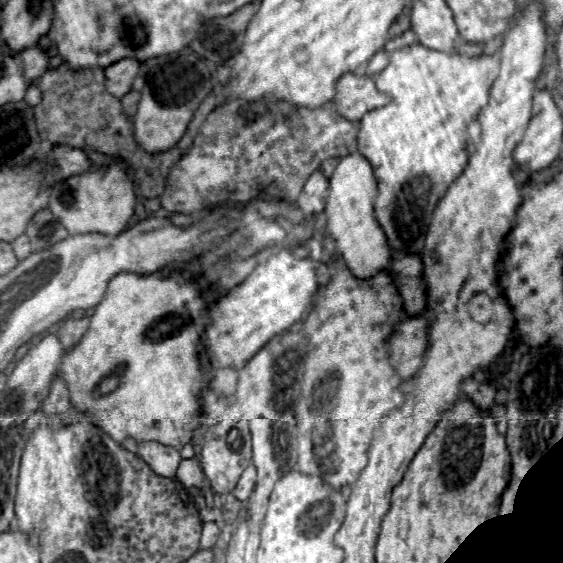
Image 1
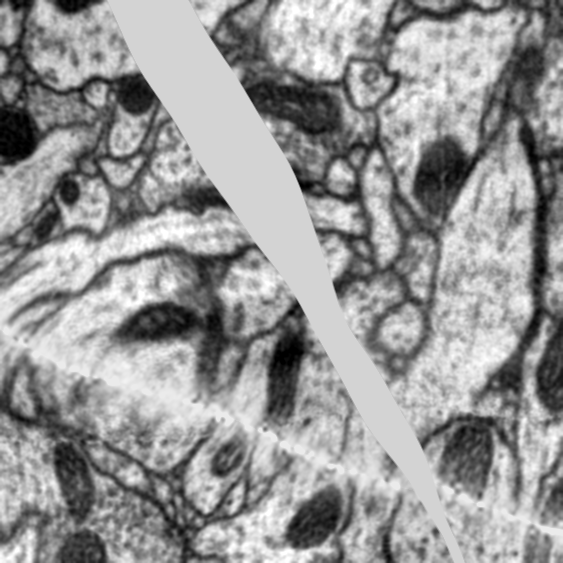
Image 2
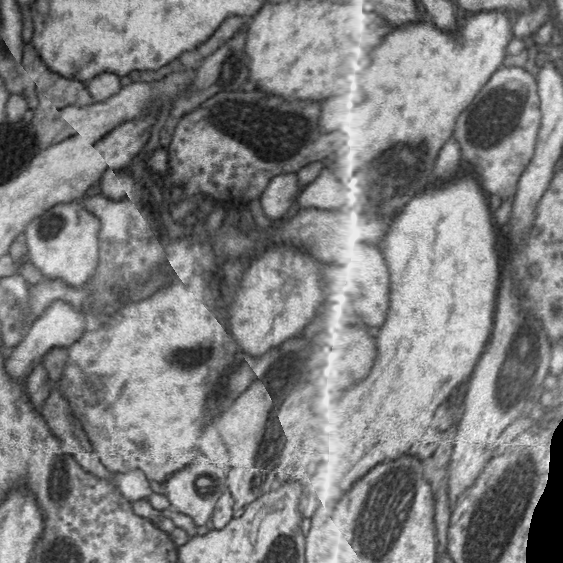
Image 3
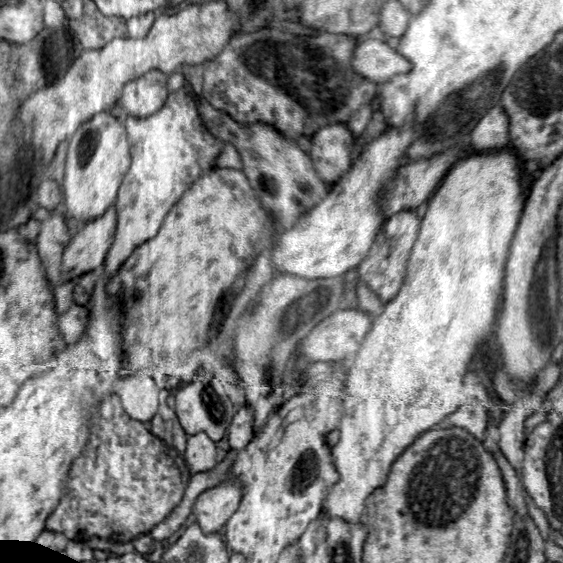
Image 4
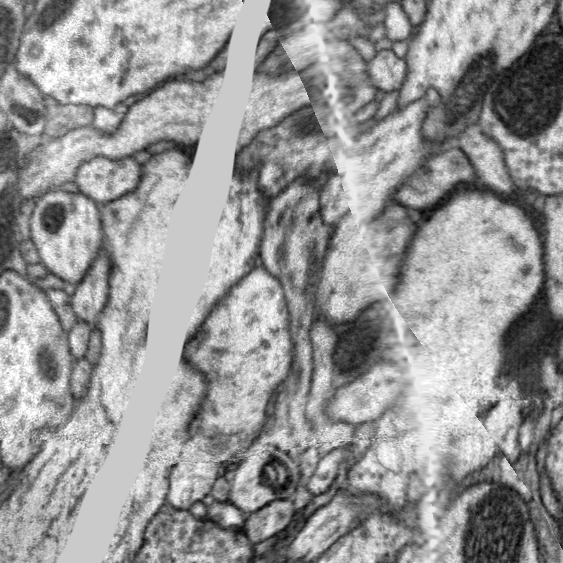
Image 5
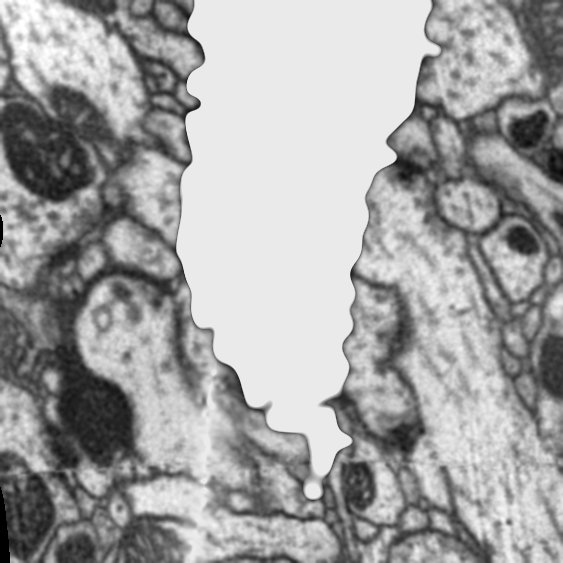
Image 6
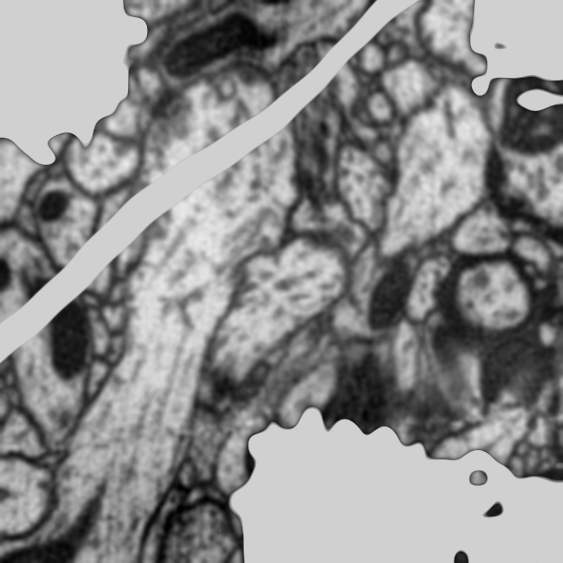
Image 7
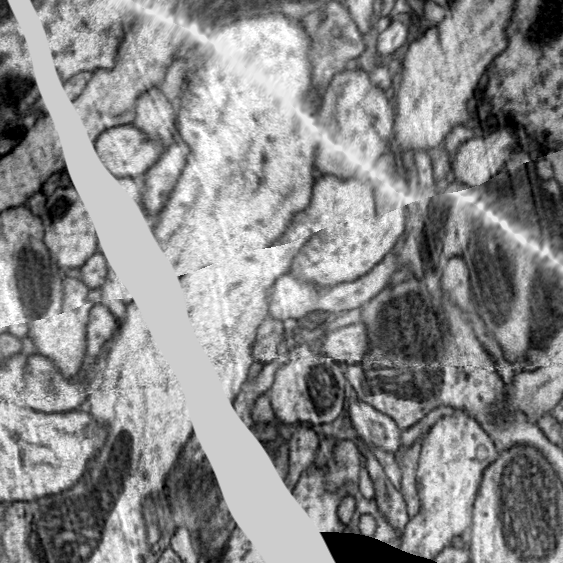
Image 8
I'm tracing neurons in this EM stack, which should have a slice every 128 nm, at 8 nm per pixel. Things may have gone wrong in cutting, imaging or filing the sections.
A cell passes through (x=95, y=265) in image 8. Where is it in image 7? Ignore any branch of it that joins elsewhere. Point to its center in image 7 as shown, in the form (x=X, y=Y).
(x=114, y=317)

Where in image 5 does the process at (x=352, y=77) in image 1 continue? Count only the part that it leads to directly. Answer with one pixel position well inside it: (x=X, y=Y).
(x=387, y=71)

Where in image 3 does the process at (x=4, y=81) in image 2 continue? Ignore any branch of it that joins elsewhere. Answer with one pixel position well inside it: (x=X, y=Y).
(x=17, y=107)

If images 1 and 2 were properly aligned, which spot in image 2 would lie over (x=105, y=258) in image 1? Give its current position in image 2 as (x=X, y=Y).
(x=89, y=250)

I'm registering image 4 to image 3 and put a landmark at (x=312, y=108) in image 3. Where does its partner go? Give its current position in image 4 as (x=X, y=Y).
(x=337, y=52)

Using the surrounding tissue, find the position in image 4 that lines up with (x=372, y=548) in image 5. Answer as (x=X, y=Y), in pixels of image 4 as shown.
(x=288, y=501)

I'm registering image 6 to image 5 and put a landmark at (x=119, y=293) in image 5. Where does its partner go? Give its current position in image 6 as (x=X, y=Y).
(x=473, y=308)

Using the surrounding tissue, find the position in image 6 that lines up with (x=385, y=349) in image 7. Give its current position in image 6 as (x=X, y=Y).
(x=231, y=413)

